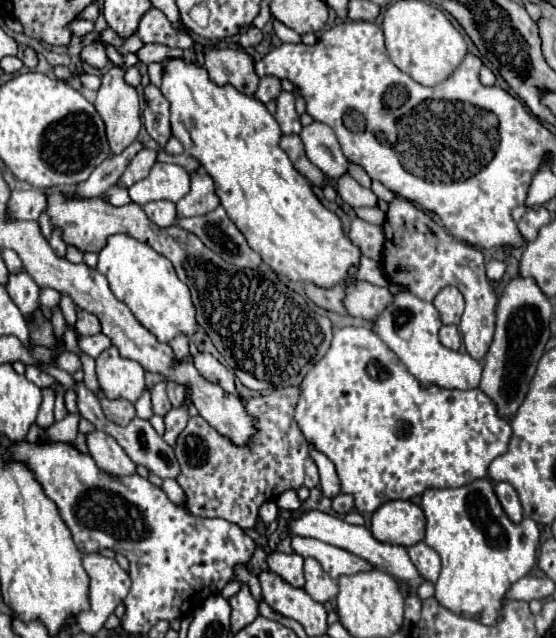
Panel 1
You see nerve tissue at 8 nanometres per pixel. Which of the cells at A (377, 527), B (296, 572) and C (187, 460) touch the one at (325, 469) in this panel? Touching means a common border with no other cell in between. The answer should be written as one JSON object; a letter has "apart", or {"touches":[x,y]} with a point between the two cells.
{"A":"apart","B":"apart","C":{"touches":[314,463]}}

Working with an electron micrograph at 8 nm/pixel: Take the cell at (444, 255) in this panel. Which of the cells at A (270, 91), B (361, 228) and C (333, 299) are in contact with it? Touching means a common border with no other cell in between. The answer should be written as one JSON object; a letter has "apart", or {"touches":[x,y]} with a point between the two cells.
{"A":"apart","B":{"touches":[383,243]},"C":"apart"}

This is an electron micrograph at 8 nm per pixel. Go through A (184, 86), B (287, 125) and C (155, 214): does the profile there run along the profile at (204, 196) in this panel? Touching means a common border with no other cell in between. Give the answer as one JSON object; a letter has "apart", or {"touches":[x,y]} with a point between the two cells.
{"A":{"touches":[213,184]},"B":"apart","C":{"touches":[175,211]}}

